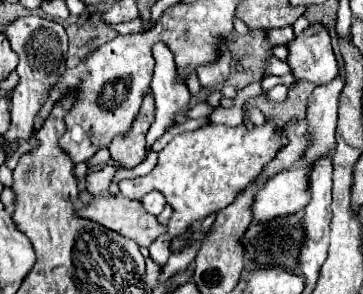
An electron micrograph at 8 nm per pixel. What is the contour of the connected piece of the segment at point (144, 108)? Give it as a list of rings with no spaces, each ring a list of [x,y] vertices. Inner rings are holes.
[[[148,92],[144,98],[142,98],[142,106],[140,106],[140,112],[136,114],[132,126],[130,126],[130,132],[124,134],[124,136],[114,136],[112,144],[108,146],[112,158],[116,162],[120,162],[124,168],[134,168],[142,162],[144,158],[144,136],[148,132],[148,128],[152,126],[154,122],[154,98],[152,94]]]

